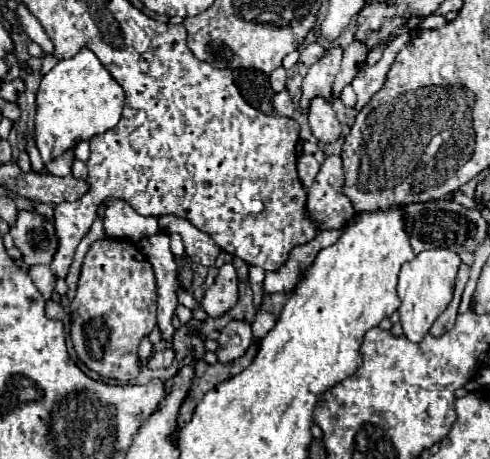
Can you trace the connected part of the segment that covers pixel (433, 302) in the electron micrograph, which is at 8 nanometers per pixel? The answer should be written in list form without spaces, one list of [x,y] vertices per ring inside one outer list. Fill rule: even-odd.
[[[428,249],[418,253],[406,265],[402,265],[402,271],[398,275],[398,297],[402,301],[398,307],[398,313],[400,313],[404,335],[412,343],[420,343],[424,339],[432,323],[452,301],[458,265],[460,265],[460,257],[450,249]]]

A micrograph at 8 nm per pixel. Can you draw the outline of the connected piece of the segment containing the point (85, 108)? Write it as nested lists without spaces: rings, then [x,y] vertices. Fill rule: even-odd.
[[[82,49],[72,59],[62,59],[46,73],[36,93],[36,131],[34,141],[42,161],[52,161],[58,155],[74,149],[80,141],[90,141],[94,135],[116,127],[122,117],[124,91],[104,69],[90,49]]]

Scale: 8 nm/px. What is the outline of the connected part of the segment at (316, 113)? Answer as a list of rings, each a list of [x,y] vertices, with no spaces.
[[[314,97],[310,101],[308,125],[312,129],[312,135],[324,143],[336,141],[340,137],[340,129],[342,129],[332,105],[324,97]]]

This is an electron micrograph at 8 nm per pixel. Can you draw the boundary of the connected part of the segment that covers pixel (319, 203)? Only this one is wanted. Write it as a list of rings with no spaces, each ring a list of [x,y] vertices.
[[[332,155],[320,167],[312,187],[308,189],[306,211],[320,231],[344,229],[356,215],[352,201],[344,195],[342,159]]]

